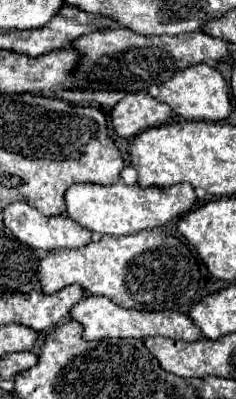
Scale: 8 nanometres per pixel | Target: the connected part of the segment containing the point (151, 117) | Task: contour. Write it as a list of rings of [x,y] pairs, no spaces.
[[[128,93],[112,109],[112,125],[120,137],[132,139],[150,127],[164,125],[172,119],[172,109],[148,93]]]

